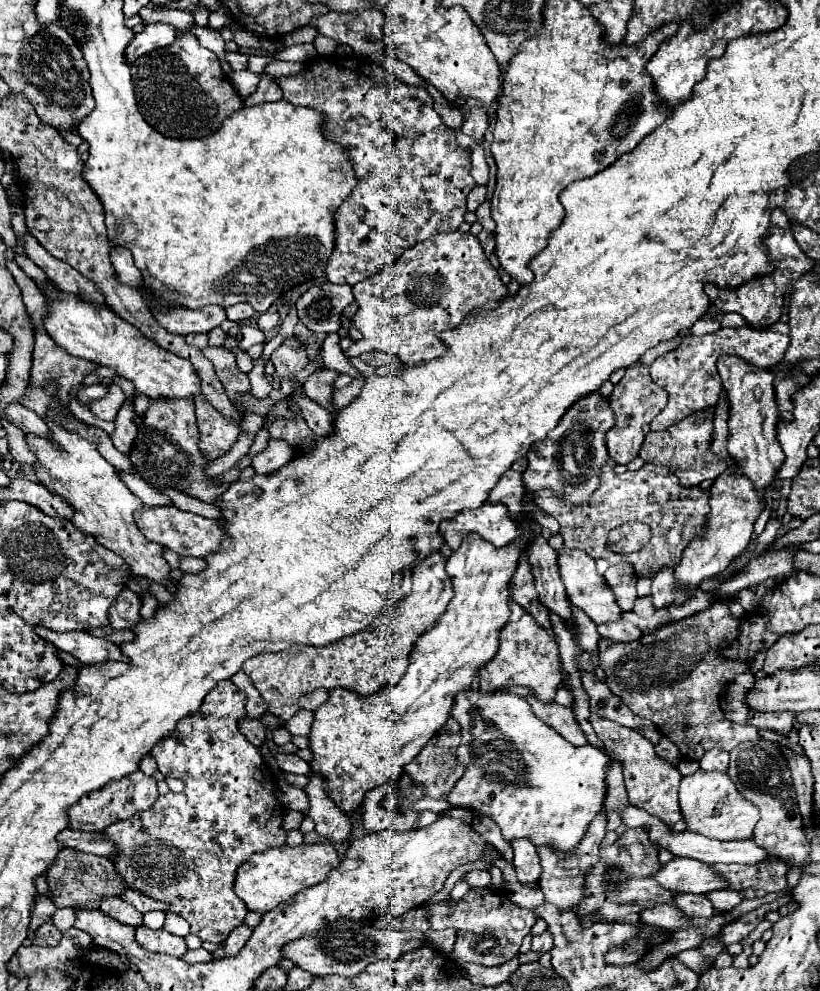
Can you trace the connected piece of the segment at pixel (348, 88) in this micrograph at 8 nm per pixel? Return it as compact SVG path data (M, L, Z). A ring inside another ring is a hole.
M334 57L336 61L324 61L314 64L314 69L302 69L298 75L290 75L290 77L280 77L274 79L278 83L278 87L284 93L284 99L292 105L304 105L304 107L312 107L316 111L320 111L324 115L324 125L322 125L322 133L326 139L336 141L342 149L348 151L348 159L354 165L354 173L356 173L356 187L350 193L350 197L346 197L346 201L338 207L338 211L334 213L334 255L330 255L330 263L326 263L326 279L330 283L346 283L346 285L356 285L362 279L368 279L370 275L376 275L378 271L382 271L382 267L390 265L394 259L398 259L398 255L402 255L402 251L414 247L414 243L418 241L426 241L432 235L438 233L450 233L456 231L460 227L460 223L464 221L466 215L466 197L468 193L476 187L472 175L470 175L470 149L460 147L456 143L456 133L454 129L448 129L440 115L434 111L432 107L432 97L428 95L428 91L424 87L410 87L408 83L402 83L400 79L394 79L394 75L390 75L390 71L386 71L384 67L378 67L378 63L372 63L370 67L366 67L364 63L360 63L360 59L356 57Z

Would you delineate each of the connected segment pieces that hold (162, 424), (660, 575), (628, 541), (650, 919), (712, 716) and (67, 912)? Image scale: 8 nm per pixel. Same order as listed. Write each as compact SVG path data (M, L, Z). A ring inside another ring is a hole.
M156 399L150 403L138 429L130 461L148 483L154 483L160 489L174 487L206 503L214 503L216 497L228 489L228 485L214 487L212 479L204 475L208 463L198 449L194 401L190 399Z
M664 567L652 577L652 603L662 609L674 603L674 569Z
M624 523L608 533L608 549L614 553L636 553L650 541L650 527L646 523Z
M656 905L652 909L644 909L640 917L644 923L654 925L658 929L666 929L670 933L678 931L688 921L686 915L682 915L682 911L676 905Z
M782 547L776 553L764 551L754 557L744 571L724 581L714 593L718 601L692 617L678 623L664 625L654 633L642 635L632 643L614 643L602 639L600 665L606 673L606 685L636 713L638 717L650 719L654 725L662 725L660 731L672 743L678 745L682 757L698 761L710 749L732 751L738 743L754 741L758 737L756 727L742 727L728 721L720 709L722 689L734 681L736 673L748 669L748 663L730 661L718 655L718 637L736 637L738 619L730 615L730 597L738 595L742 589L760 585L766 579L780 579L792 575L794 569L794 549Z
M58 909L52 917L52 923L60 929L60 931L68 931L74 927L74 911L72 909Z

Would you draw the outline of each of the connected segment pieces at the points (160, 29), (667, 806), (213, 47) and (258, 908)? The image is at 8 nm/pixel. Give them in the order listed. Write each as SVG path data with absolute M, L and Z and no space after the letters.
M166 23L144 25L144 29L134 35L134 43L126 47L126 61L134 63L144 53L150 53L158 47L168 47L174 41L174 37L176 37L176 31L172 25L166 25Z
M596 713L590 714L589 719L596 735L604 741L606 753L610 757L616 757L622 761L624 767L624 783L626 783L626 791L628 791L628 799L634 807L648 811L650 815L662 819L670 829L674 831L686 831L686 823L682 819L682 811L678 807L678 783L682 779L680 771L660 759L652 747L652 743L648 739L644 739L638 731L621 726L614 721L608 721Z
M196 25L192 27L192 31L194 31L194 35L198 37L198 41L200 41L202 47L206 47L206 49L210 49L210 51L214 51L214 53L218 55L223 72L228 75L232 69L225 59L226 43L222 41L220 33L214 31L214 29L210 31L210 27L196 27Z
M302 843L298 847L282 845L276 849L268 849L264 853L254 853L246 863L242 863L242 867L238 867L234 893L246 903L248 911L264 915L270 909L278 907L280 903L292 899L298 891L322 883L328 877L328 873L334 867L338 867L338 863L340 857L330 843L318 843L318 845Z

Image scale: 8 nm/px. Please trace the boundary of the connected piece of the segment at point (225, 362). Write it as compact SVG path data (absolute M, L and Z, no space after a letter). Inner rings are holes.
M206 347L202 353L206 355L206 359L214 363L216 375L222 381L222 387L226 387L226 395L234 403L238 415L244 415L242 405L238 403L238 397L250 391L250 379L246 373L238 369L234 353L228 351L226 347Z

